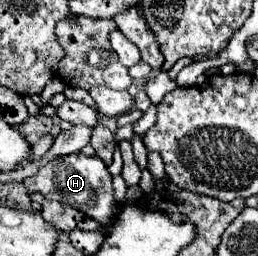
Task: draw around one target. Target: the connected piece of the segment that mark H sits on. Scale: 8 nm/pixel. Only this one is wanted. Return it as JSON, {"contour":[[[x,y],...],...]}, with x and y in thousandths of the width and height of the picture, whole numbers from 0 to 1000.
{"contour":[[[275,598],[275,605],[252,605],[236,621],[190,629],[174,652],[151,660],[143,684],[105,691],[89,707],[89,723],[97,723],[112,762],[159,754],[174,777],[283,801],[291,816],[322,824],[337,848],[368,855],[384,879],[438,887],[453,863],[461,785],[438,762],[446,754],[438,746],[438,684],[422,676],[415,645],[376,605],[329,613],[314,598]]]}

